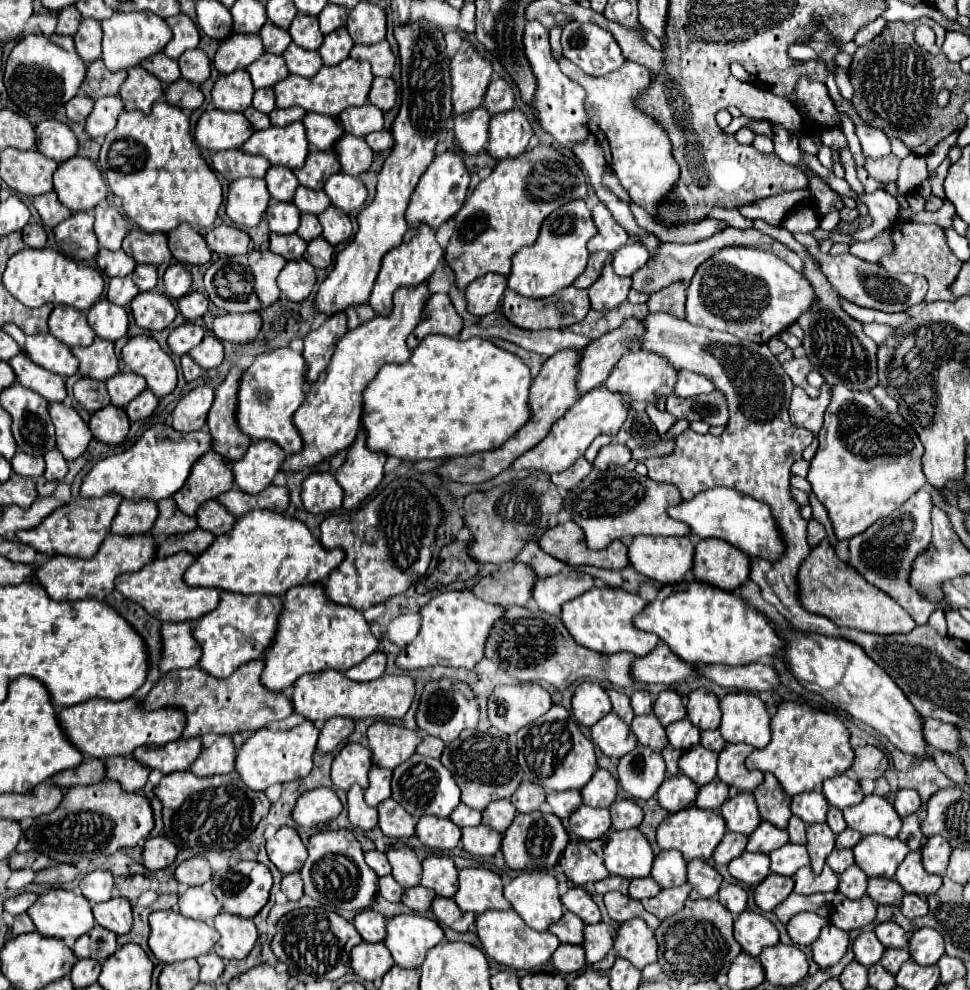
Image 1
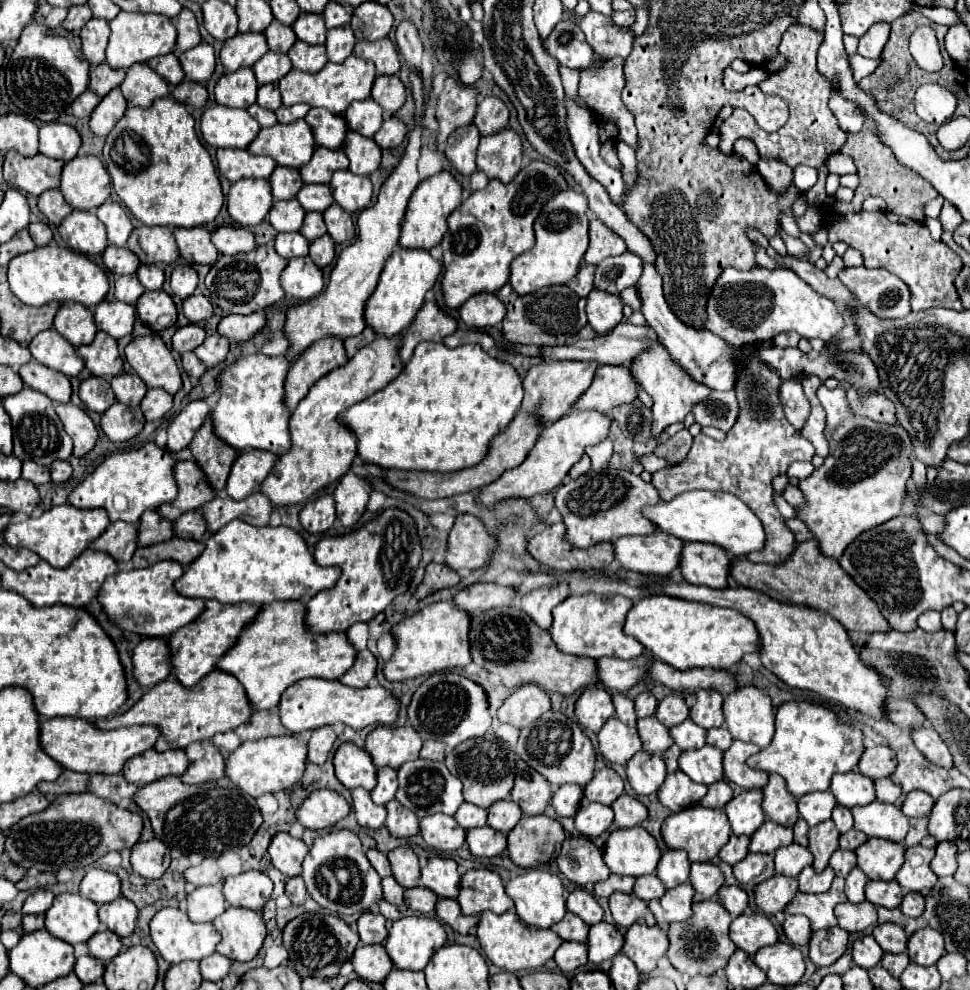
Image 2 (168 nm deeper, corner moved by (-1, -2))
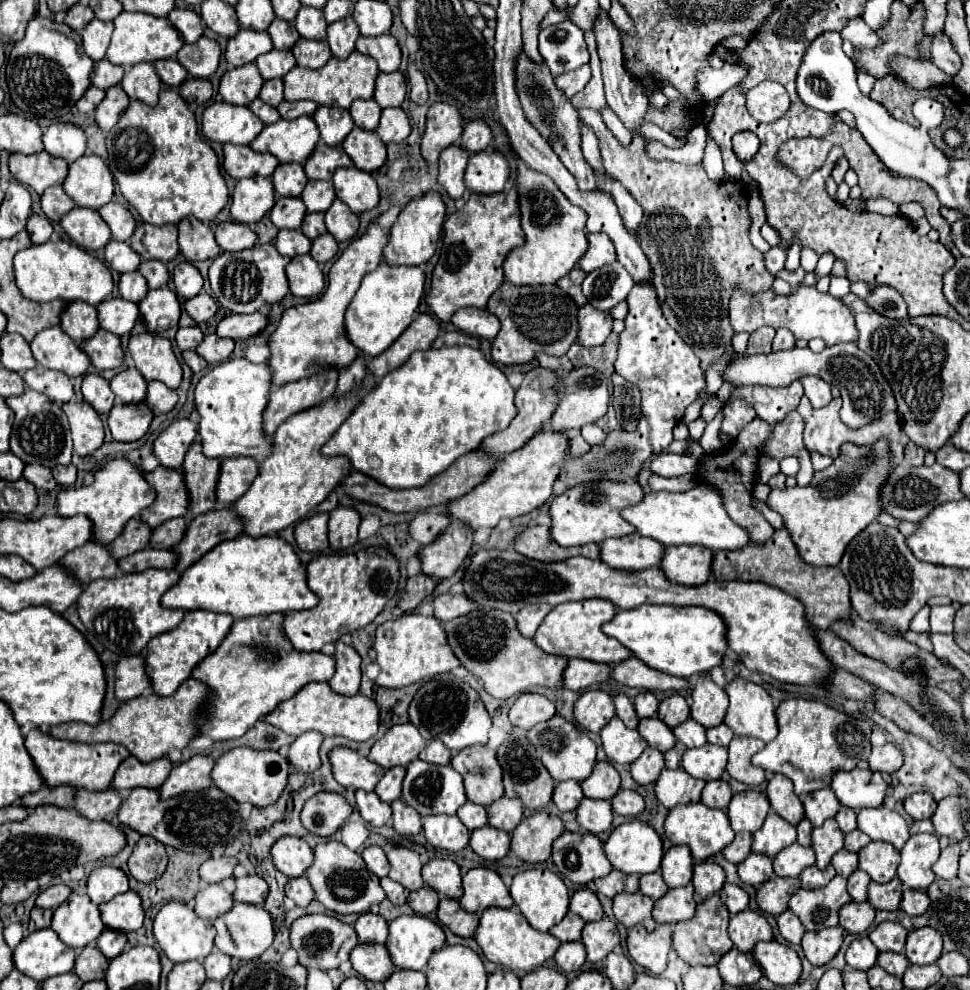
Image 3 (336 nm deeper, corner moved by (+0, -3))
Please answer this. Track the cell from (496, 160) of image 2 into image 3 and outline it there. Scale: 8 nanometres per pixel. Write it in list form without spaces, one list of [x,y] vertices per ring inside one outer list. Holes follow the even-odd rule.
[[[479,153],[469,157],[469,165],[465,169],[465,187],[473,193],[491,195],[503,191],[509,179],[509,163],[507,159],[493,153]]]

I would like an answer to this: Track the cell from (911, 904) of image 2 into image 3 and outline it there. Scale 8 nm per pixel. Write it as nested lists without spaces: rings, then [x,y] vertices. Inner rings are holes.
[[[905,889],[903,891],[903,899],[901,899],[901,909],[911,915],[911,917],[917,917],[917,915],[923,915],[929,907],[929,895],[921,889]]]

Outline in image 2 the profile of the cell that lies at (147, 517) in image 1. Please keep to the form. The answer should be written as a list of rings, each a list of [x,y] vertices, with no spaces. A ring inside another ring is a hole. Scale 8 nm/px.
[[[112,522],[106,532],[92,542],[90,548],[108,552],[122,566],[128,564],[138,548],[138,522],[134,526],[128,526],[128,522]]]

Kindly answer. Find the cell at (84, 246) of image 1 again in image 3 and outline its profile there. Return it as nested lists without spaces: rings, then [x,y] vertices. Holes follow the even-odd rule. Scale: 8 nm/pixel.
[[[75,207],[63,215],[61,227],[79,247],[91,251],[105,247],[111,239],[111,231],[107,231],[107,223],[103,223],[99,211],[87,207]]]

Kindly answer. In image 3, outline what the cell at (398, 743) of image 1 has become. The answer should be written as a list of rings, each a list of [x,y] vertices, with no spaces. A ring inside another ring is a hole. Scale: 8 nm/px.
[[[403,723],[403,725],[393,725],[369,751],[369,759],[375,761],[377,765],[381,765],[383,769],[391,769],[391,767],[407,767],[411,761],[415,761],[419,757],[419,753],[425,749],[425,739],[419,735],[417,727],[413,723]]]

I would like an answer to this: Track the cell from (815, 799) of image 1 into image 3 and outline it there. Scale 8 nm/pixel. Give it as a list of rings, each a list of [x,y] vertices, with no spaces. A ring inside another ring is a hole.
[[[827,787],[827,789],[807,793],[803,797],[803,807],[805,807],[805,817],[813,823],[813,827],[819,827],[823,825],[825,819],[837,815],[841,803],[835,797],[835,793]]]

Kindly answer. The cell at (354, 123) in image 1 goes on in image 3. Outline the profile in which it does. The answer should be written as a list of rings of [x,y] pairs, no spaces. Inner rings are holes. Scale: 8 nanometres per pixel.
[[[357,99],[351,105],[351,117],[357,127],[363,127],[367,131],[375,131],[381,119],[381,107],[373,99]]]

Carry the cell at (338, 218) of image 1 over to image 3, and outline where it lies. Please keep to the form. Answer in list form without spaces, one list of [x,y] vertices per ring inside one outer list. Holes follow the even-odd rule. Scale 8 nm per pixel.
[[[335,199],[325,213],[325,225],[337,241],[351,241],[359,231],[359,217],[341,199]]]

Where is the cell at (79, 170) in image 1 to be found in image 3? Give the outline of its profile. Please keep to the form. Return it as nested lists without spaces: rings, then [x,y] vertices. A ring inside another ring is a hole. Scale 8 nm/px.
[[[83,155],[69,165],[63,189],[79,207],[99,209],[113,197],[113,175],[99,155]]]

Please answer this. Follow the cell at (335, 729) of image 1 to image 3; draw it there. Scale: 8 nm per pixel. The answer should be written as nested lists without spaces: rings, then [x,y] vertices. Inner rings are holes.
[[[307,731],[299,735],[289,747],[289,753],[287,753],[289,765],[301,773],[313,773],[321,765],[319,763],[321,743],[323,743],[323,735],[317,735],[317,731]]]

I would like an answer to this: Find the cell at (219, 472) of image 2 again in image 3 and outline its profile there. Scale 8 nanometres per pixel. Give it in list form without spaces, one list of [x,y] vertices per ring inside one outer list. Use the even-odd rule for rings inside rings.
[[[193,443],[185,455],[185,461],[183,461],[183,481],[185,481],[187,493],[189,493],[189,519],[195,519],[197,515],[203,515],[215,507],[217,475],[219,475],[219,461],[207,459],[201,453],[201,443]]]

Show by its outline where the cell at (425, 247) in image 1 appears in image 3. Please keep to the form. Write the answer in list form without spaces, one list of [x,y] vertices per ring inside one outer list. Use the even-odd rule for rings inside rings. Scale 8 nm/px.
[[[381,263],[375,271],[367,273],[345,313],[347,339],[365,355],[383,353],[413,321],[413,315],[423,297],[425,275],[419,267],[391,267]]]

